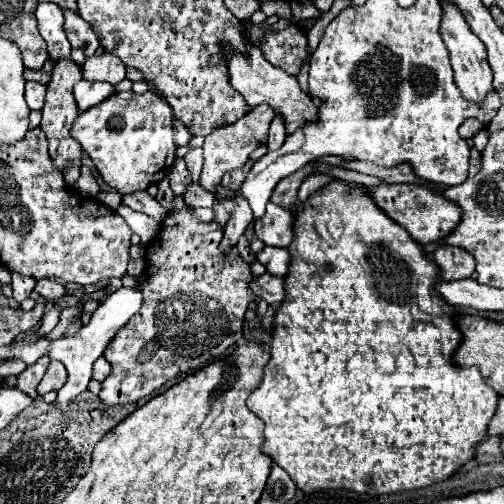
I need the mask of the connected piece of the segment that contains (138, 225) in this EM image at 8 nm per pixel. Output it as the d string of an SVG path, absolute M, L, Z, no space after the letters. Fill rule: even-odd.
M122 203L118 206L116 212L124 218L132 232L142 238L144 246L148 246L148 242L152 242L152 238L156 238L158 230L160 230L160 224L156 220L152 220L150 216L133 211Z

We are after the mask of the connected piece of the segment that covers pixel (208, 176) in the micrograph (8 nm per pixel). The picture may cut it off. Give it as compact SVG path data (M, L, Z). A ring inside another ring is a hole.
M260 104L248 114L244 114L244 118L236 120L234 124L230 126L218 126L216 130L212 130L212 134L206 136L204 140L204 166L202 166L202 172L200 172L200 186L212 194L216 194L216 186L220 184L222 180L222 174L226 170L234 170L234 168L240 168L248 156L252 154L252 150L260 144L260 142L266 142L268 138L268 126L272 122L272 118L276 115L268 104Z

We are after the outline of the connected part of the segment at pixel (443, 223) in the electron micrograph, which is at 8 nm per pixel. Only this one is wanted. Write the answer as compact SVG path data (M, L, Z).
M382 184L372 190L374 202L400 226L404 226L410 236L420 244L436 244L442 242L462 220L462 210L430 188L418 184Z

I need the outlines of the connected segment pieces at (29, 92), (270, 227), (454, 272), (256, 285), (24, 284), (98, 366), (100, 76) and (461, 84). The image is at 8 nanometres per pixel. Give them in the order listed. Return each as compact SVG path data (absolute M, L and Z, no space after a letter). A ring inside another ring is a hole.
M26 82L26 102L30 110L40 110L44 106L46 86L40 82Z
M268 204L266 216L254 220L254 234L268 246L288 246L292 242L292 222L294 212L290 208L280 208L276 204Z
M438 244L432 260L440 266L442 280L462 280L474 274L474 258L464 250L450 244Z
M262 274L250 282L250 290L256 298L266 300L268 304L280 304L284 300L284 280L280 276Z
M12 274L12 290L14 290L14 300L16 302L22 302L30 296L30 292L34 290L34 284L36 280L34 278L28 278L28 276L22 276L22 274Z
M98 358L96 364L94 364L94 376L92 376L92 378L98 380L98 382L104 382L110 372L112 372L112 368L110 368L110 364L106 362L106 358Z
M104 52L100 56L94 54L92 58L86 58L82 70L84 70L86 80L102 80L102 82L118 84L126 78L124 62L108 52Z
M444 4L444 20L442 20L440 34L442 34L444 44L450 50L450 62L454 68L454 82L456 82L460 94L464 94L464 98L468 98L468 102L482 102L490 92L494 92L492 70L490 70L488 60L486 60L484 44L480 42L480 38L476 38L472 34L470 26L464 22L464 18L456 10L456 6Z

